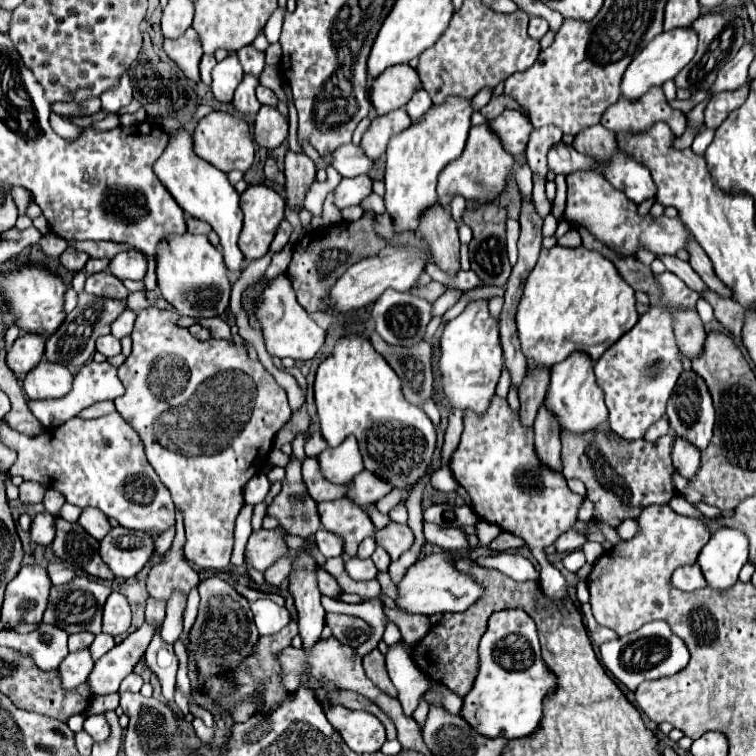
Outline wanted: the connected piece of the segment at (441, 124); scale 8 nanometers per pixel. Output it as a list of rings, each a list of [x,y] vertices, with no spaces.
[[[447,97],[445,105],[429,109],[419,123],[413,123],[403,133],[393,135],[387,145],[387,169],[385,169],[385,207],[395,221],[397,231],[417,231],[419,215],[437,203],[437,177],[445,165],[455,161],[465,147],[471,127],[473,105],[465,97]]]

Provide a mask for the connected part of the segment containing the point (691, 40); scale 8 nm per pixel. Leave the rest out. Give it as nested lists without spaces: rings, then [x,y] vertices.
[[[677,27],[673,31],[659,33],[639,55],[637,59],[627,67],[621,83],[621,95],[635,101],[641,95],[649,91],[653,85],[663,85],[669,79],[675,79],[675,75],[693,59],[697,51],[697,33],[693,27]]]

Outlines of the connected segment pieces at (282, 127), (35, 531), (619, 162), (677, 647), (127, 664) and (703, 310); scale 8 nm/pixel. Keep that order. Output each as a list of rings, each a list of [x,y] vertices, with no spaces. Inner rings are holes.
[[[261,105],[255,117],[255,141],[265,149],[275,149],[287,139],[287,119],[277,111],[277,107]]]
[[[47,511],[37,513],[33,523],[31,523],[31,539],[43,547],[51,545],[55,537],[55,517]]]
[[[623,151],[611,159],[611,165],[605,167],[605,171],[597,173],[601,173],[611,185],[621,189],[637,205],[647,199],[655,199],[657,195],[657,185],[653,183],[651,173],[645,171],[641,163],[627,157]]]
[[[665,621],[645,623],[641,629],[629,635],[605,641],[599,647],[599,653],[607,671],[617,681],[621,681],[629,691],[635,691],[637,685],[647,679],[659,679],[659,677],[679,673],[689,663],[689,651],[685,641],[681,641],[681,637],[677,637]]]
[[[143,623],[141,629],[137,629],[127,639],[123,639],[119,645],[115,645],[109,653],[105,653],[95,663],[89,675],[91,693],[93,695],[117,693],[121,681],[141,661],[151,637],[153,637],[153,627],[149,623]]]
[[[704,298],[698,300],[696,310],[705,325],[714,319],[713,308]]]

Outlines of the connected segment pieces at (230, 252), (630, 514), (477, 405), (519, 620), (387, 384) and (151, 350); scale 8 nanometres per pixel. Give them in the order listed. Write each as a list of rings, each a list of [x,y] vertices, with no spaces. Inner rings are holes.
[[[179,127],[169,135],[169,143],[167,143],[163,155],[155,161],[153,171],[185,213],[189,213],[201,221],[207,221],[213,227],[213,231],[221,239],[227,269],[239,271],[245,263],[241,249],[237,247],[237,239],[239,239],[239,233],[243,227],[243,211],[239,207],[239,193],[229,183],[229,179],[223,171],[219,171],[211,163],[207,163],[195,155],[193,139],[191,139],[189,131]]]
[[[591,429],[589,433],[581,433],[581,437],[573,437],[573,433],[561,433],[561,465],[563,475],[567,479],[581,479],[587,487],[587,497],[595,505],[595,519],[613,529],[625,519],[637,519],[641,509],[647,505],[665,505],[675,495],[673,487],[673,463],[671,463],[671,447],[673,437],[659,437],[655,443],[645,439],[641,441],[625,441],[615,437],[605,437],[605,433],[597,433]]]
[[[487,299],[471,301],[461,315],[457,315],[445,325],[441,337],[439,369],[443,377],[445,397],[453,407],[473,409],[475,413],[483,413],[489,407],[503,369],[499,327],[497,321],[489,315],[487,305],[489,305]]]
[[[505,609],[491,615],[479,643],[479,671],[473,689],[463,697],[461,717],[483,737],[519,739],[539,727],[543,699],[555,689],[555,677],[541,659],[537,629],[523,609]]]
[[[363,335],[341,337],[333,353],[321,361],[315,375],[315,405],[329,447],[337,447],[347,435],[355,435],[365,469],[375,471],[393,487],[409,491],[433,461],[437,447],[433,423],[423,409],[405,401],[397,373]]]
[[[155,307],[145,309],[145,311],[141,311],[137,315],[135,329],[133,329],[133,353],[119,367],[119,379],[125,385],[125,393],[115,399],[115,405],[117,405],[117,411],[121,413],[121,417],[139,431],[139,435],[141,435],[141,439],[145,443],[145,453],[147,453],[149,463],[153,465],[153,469],[159,475],[159,479],[163,481],[163,485],[169,489],[171,499],[175,503],[175,509],[181,511],[181,515],[183,515],[185,533],[187,533],[185,557],[191,563],[199,563],[199,567],[203,567],[203,569],[225,569],[231,563],[233,529],[235,529],[235,519],[237,519],[237,515],[239,515],[239,511],[243,507],[243,487],[253,475],[257,475],[267,465],[267,457],[269,457],[269,451],[273,447],[273,437],[289,421],[291,407],[289,407],[285,389],[273,379],[271,373],[265,371],[265,367],[259,361],[249,359],[243,345],[231,345],[225,339],[199,341],[189,333],[187,327],[179,327],[177,321],[179,321],[177,313],[169,313],[165,309],[155,309]]]

